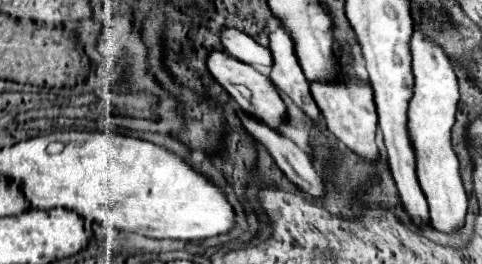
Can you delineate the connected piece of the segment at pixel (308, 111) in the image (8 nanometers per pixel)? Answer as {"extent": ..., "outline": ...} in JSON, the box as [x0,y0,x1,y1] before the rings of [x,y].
{"extent":[268,26,322,124],"outline":[[[282,26],[274,32],[270,32],[268,38],[270,38],[270,52],[274,56],[270,80],[310,120],[314,120],[316,124],[322,124],[318,106],[314,104],[314,100],[310,96],[310,84],[308,84],[308,80],[306,80],[306,76],[298,64],[296,52],[294,52],[294,40],[290,38],[290,34]]]}

